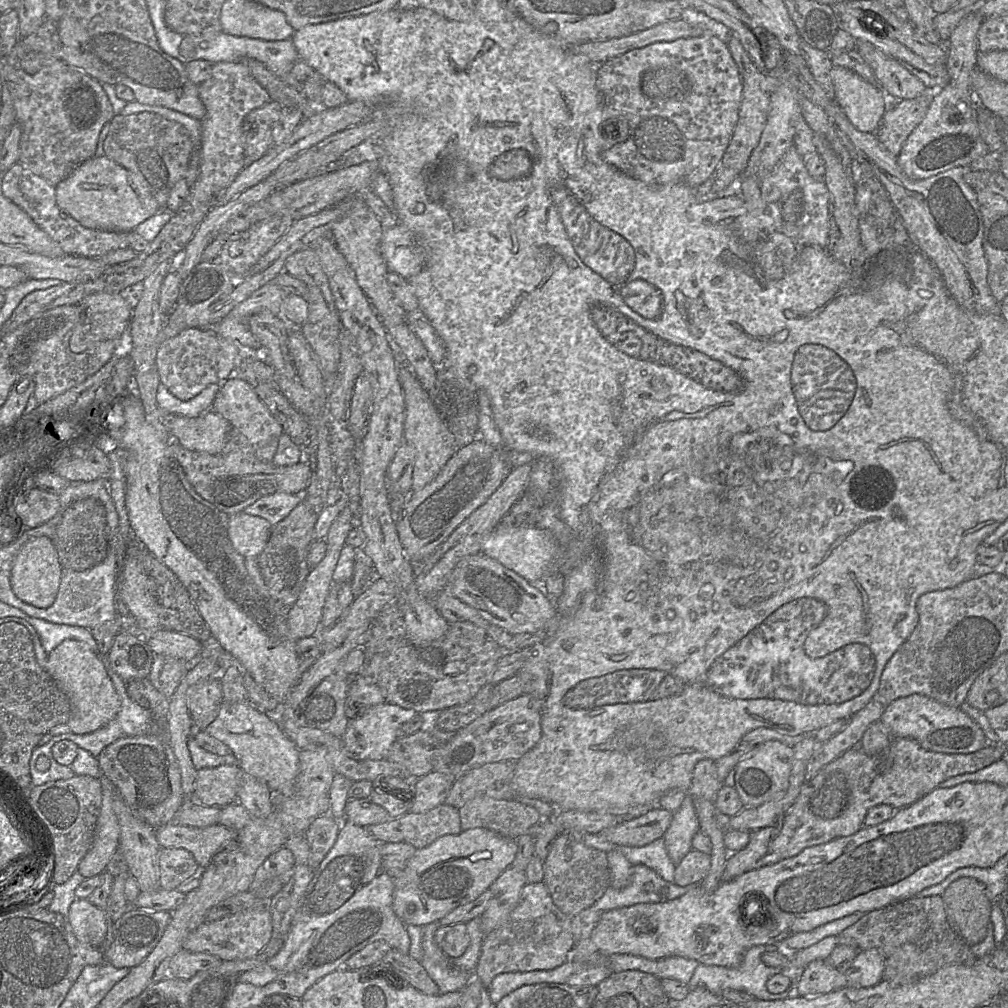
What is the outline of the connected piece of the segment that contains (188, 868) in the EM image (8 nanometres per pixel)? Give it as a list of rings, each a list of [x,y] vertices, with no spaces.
[[[161,848],[158,856],[159,887],[176,889],[198,872],[193,855],[182,848]]]

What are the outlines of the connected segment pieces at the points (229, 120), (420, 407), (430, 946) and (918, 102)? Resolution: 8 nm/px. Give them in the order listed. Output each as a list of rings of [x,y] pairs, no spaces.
[[[217,62],[212,68],[210,77],[198,85],[199,97],[206,108],[206,114],[201,120],[201,165],[197,180],[190,189],[190,195],[184,205],[172,215],[169,222],[162,228],[159,234],[150,242],[149,246],[134,259],[108,266],[97,278],[83,282],[70,282],[53,286],[43,290],[36,290],[25,296],[10,318],[4,323],[1,329],[1,336],[4,336],[21,325],[31,320],[36,315],[52,308],[79,304],[82,299],[94,293],[119,293],[129,291],[135,285],[141,283],[149,276],[158,265],[168,259],[172,259],[182,252],[188,242],[194,236],[196,230],[206,217],[207,213],[215,203],[215,198],[235,179],[236,176],[246,167],[244,158],[242,123],[246,115],[252,110],[260,108],[271,101],[267,90],[255,79],[249,68],[242,62]]]
[[[398,350],[394,352],[394,359],[405,404],[403,441],[412,445],[415,449],[415,460],[412,471],[412,493],[421,490],[430,483],[458,448],[453,434],[438,414],[428,392],[421,386],[413,370]]]
[[[438,921],[422,927],[423,955],[420,964],[436,983],[440,994],[460,991],[467,983],[471,973],[453,965],[450,958],[438,947],[434,936],[439,927]]]
[[[927,92],[913,99],[900,100],[885,111],[875,135],[891,154],[899,154],[909,134],[923,120],[931,97]]]

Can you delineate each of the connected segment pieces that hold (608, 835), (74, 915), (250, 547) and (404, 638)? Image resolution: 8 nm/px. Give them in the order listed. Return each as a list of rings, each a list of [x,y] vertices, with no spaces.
[[[661,807],[623,819],[618,825],[607,828],[598,835],[617,845],[641,847],[664,836],[673,819],[673,813]]]
[[[76,898],[69,908],[68,921],[80,942],[102,950],[108,932],[108,917],[104,910],[93,905],[88,898]]]
[[[240,512],[230,516],[228,535],[240,555],[257,557],[263,551],[272,528],[265,519]]]
[[[395,602],[388,603],[384,608],[373,620],[371,638],[363,647],[367,661],[362,669],[380,688],[386,702],[414,710],[417,714],[442,711],[468,702],[488,683],[504,651],[483,628],[468,621],[454,622],[448,625],[447,632],[442,638],[426,644],[416,644],[409,638],[402,611]]]

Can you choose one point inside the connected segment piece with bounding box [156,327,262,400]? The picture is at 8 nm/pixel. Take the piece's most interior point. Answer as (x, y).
(187, 363)

